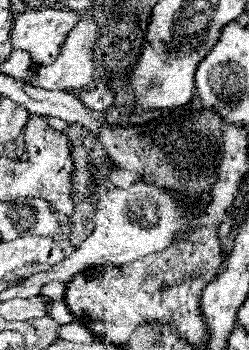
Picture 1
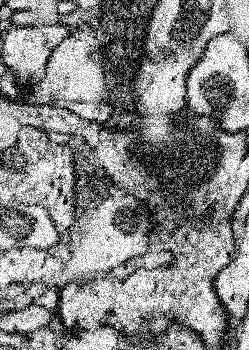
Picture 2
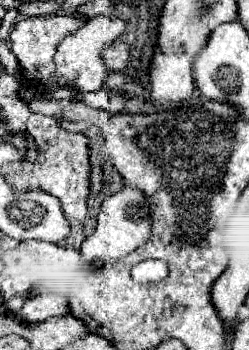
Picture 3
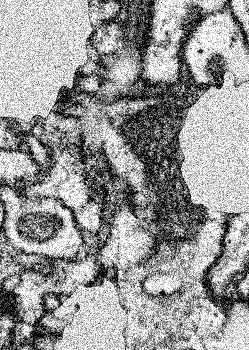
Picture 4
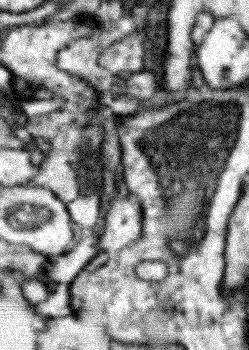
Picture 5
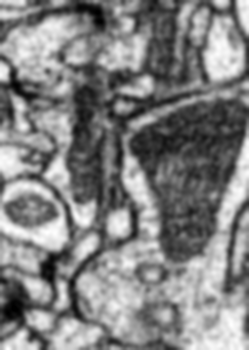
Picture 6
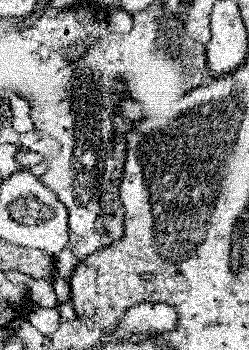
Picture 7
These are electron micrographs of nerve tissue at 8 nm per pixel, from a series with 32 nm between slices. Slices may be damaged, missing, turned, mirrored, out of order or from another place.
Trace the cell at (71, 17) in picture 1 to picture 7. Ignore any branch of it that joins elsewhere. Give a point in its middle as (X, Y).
(70, 101)

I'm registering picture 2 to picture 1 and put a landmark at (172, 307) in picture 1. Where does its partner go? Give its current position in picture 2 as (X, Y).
(178, 292)

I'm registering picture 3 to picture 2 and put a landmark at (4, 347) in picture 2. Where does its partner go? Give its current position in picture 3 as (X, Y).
(13, 337)

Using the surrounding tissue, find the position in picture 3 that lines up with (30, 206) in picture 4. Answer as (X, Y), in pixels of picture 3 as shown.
(18, 192)

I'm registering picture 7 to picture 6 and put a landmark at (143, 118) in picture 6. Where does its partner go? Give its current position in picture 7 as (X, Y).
(146, 120)

